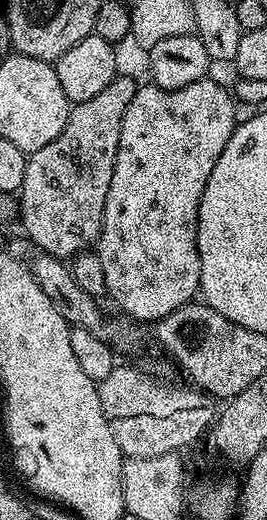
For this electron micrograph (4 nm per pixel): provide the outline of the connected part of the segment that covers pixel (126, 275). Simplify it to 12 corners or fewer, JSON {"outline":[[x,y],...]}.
{"outline":[[213,77],[139,86],[96,250],[154,325],[199,294],[198,210],[236,126]]}

